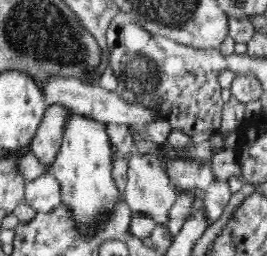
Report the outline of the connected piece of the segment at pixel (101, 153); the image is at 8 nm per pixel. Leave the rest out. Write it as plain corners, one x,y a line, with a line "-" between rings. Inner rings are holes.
72,114
66,124
60,152
55,156
50,171
61,186
61,204
67,208
71,222
79,236
92,238
102,230
102,226
112,220
116,206
120,205
123,192
118,189
112,175
112,154
115,150
110,142
105,125

